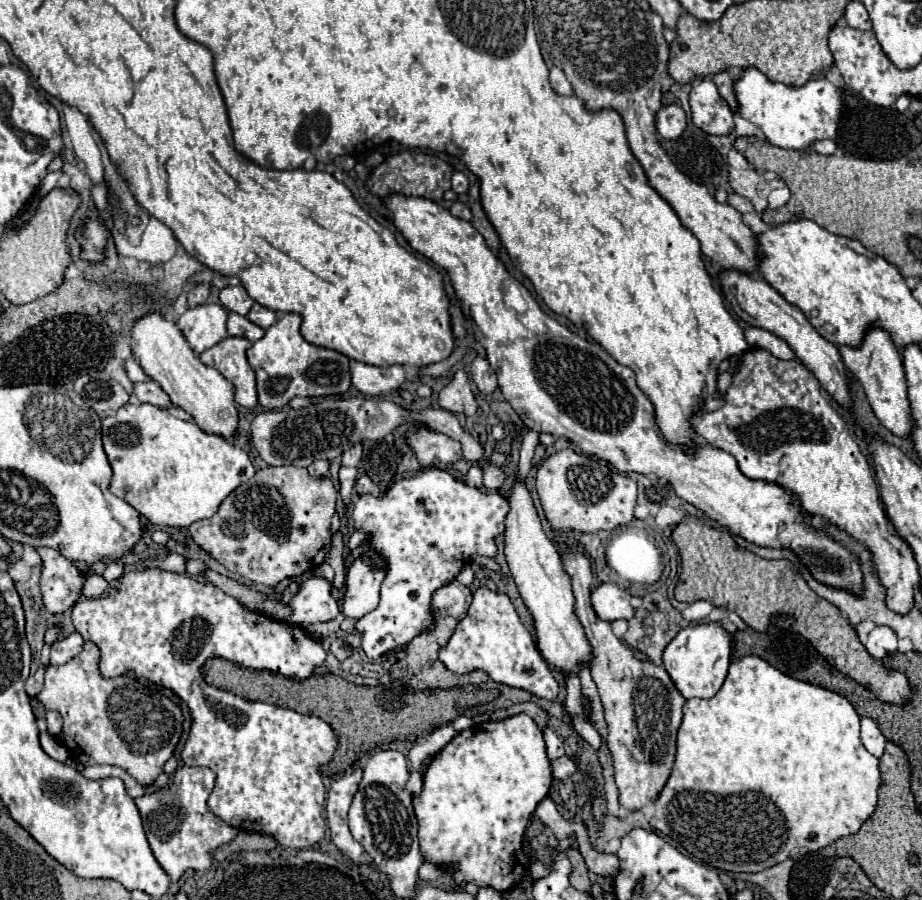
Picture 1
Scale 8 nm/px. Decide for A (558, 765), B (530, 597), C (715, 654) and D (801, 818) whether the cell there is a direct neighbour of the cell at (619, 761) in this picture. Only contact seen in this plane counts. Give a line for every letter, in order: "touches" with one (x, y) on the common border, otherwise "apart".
A: apart
B: touches (574, 608)
C: touches (673, 683)
D: touches (675, 748)

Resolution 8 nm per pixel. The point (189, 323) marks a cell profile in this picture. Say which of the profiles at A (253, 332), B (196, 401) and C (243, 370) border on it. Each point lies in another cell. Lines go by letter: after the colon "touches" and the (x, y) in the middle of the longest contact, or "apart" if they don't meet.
A: touches (226, 324)
B: touches (186, 340)
C: touches (214, 345)

